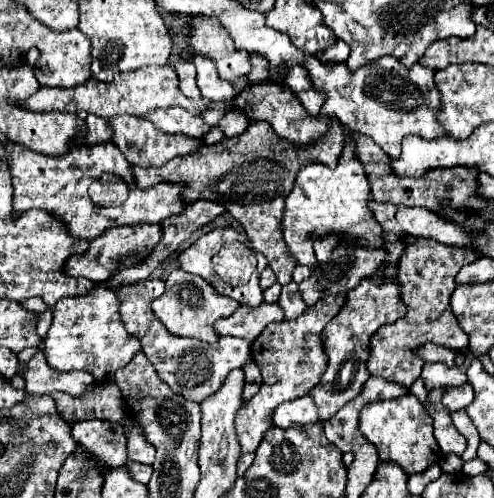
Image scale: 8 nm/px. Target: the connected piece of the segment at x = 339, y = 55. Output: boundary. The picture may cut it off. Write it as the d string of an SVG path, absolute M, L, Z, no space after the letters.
M336 39L326 51L318 53L318 59L324 63L340 63L340 61L346 61L348 55L350 55L350 47L340 39Z

